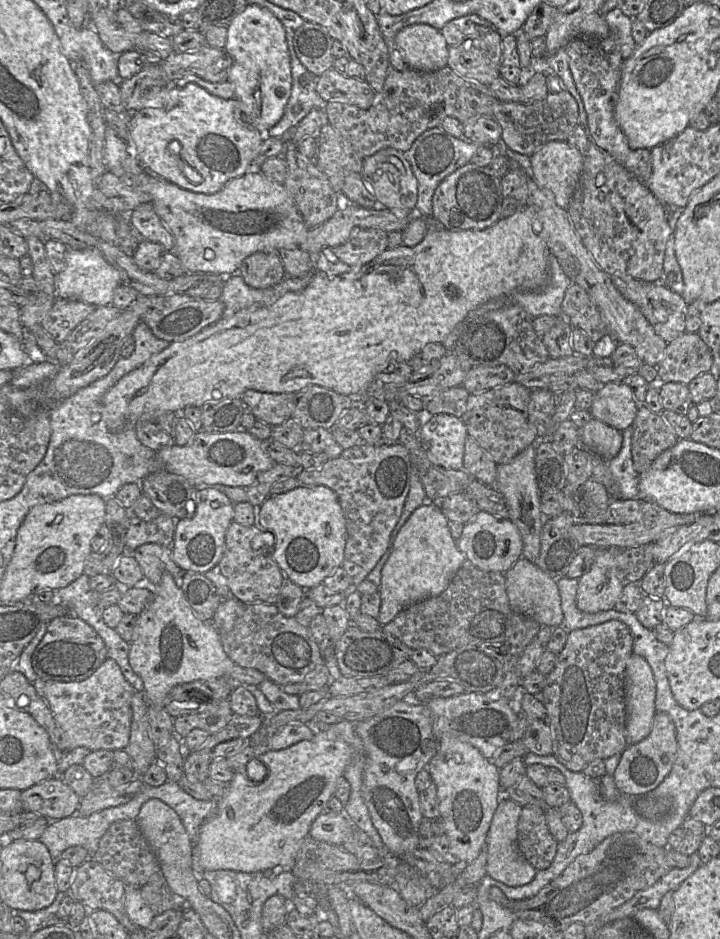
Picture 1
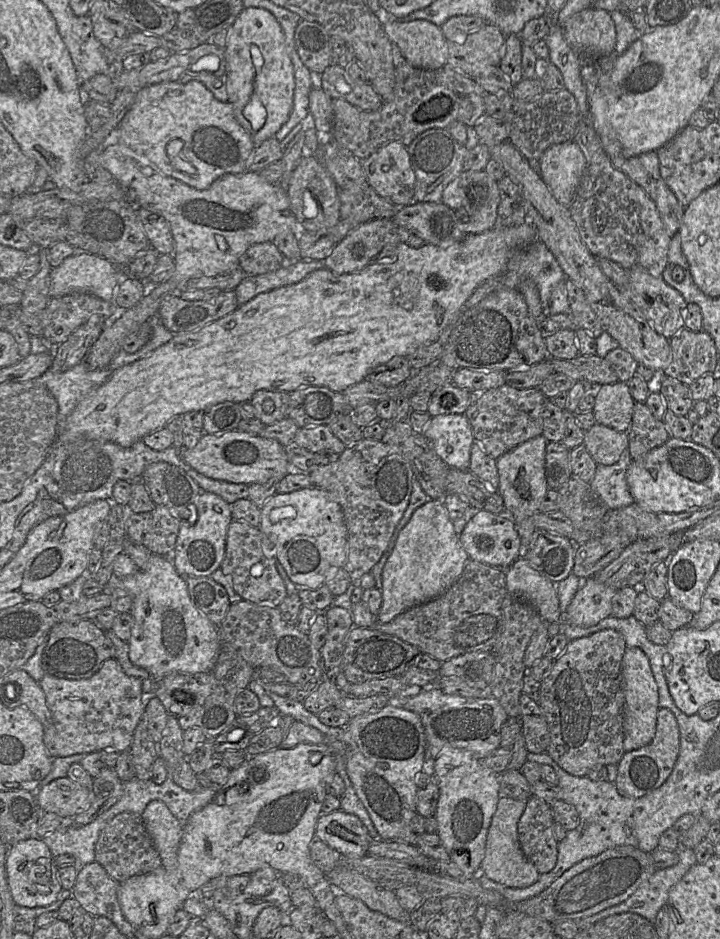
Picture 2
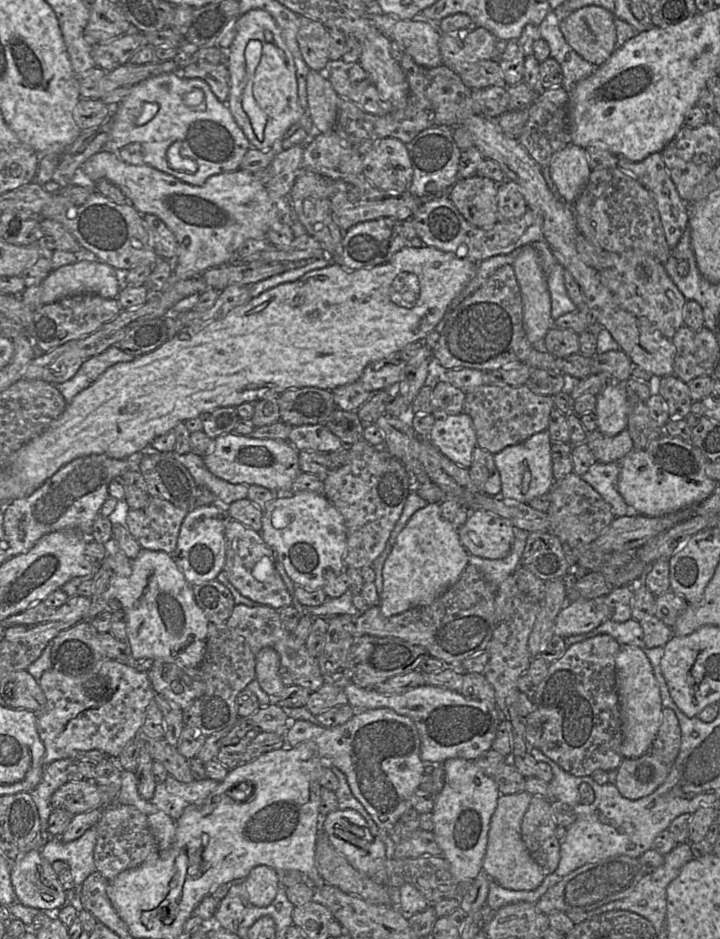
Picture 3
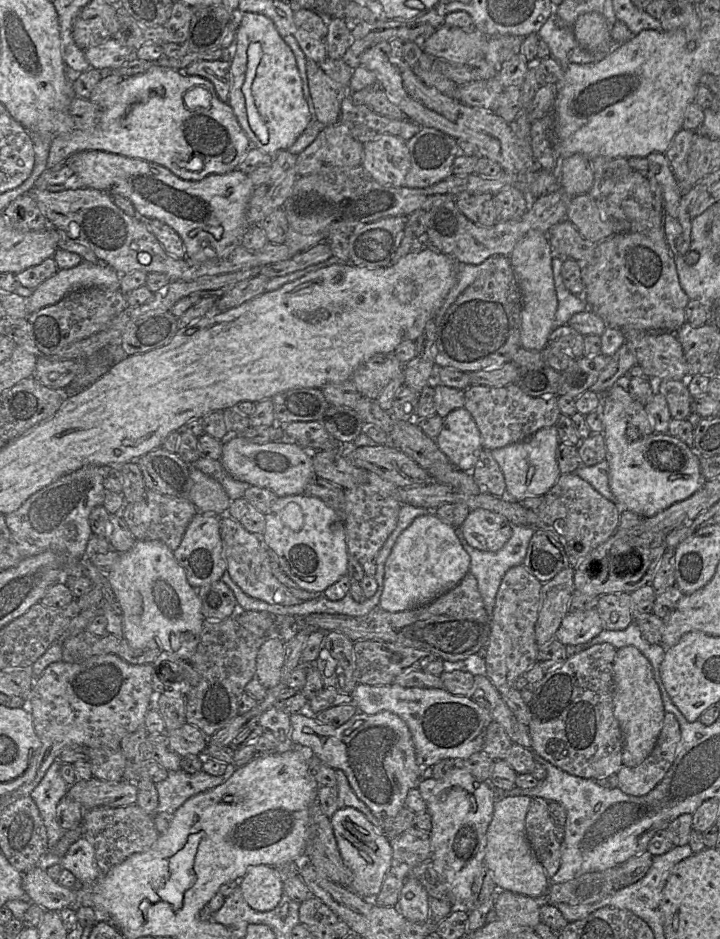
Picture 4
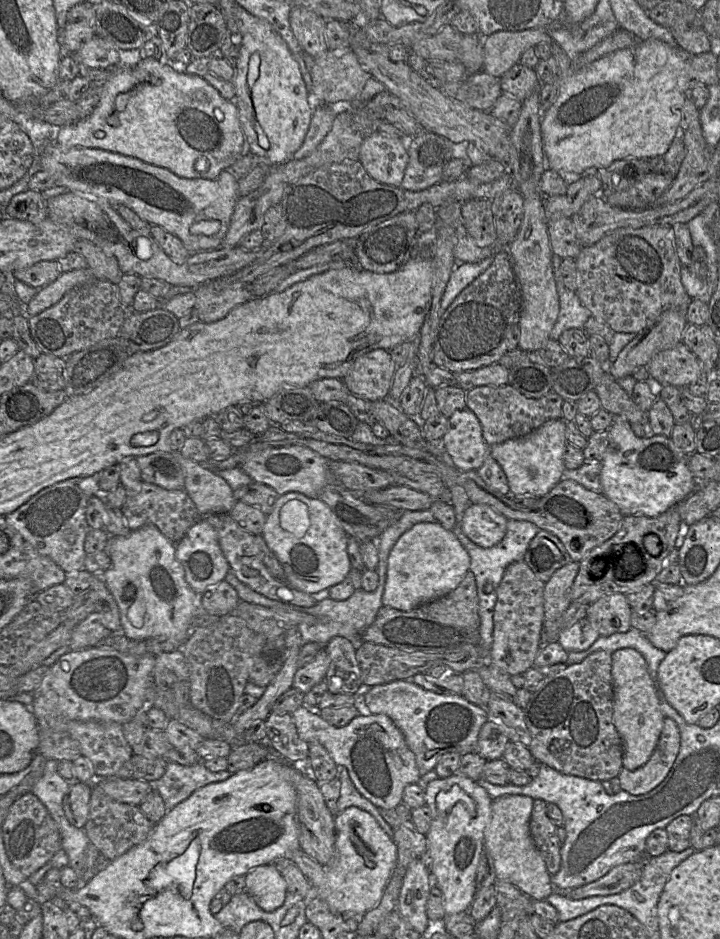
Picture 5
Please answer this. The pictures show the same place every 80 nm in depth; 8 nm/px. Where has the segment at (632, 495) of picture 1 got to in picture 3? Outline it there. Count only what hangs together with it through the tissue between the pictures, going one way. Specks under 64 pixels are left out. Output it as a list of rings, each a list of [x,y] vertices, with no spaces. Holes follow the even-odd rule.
[[[596,462],[580,477],[591,485],[609,504],[615,517],[632,515],[631,508],[626,504],[618,491],[619,462]]]

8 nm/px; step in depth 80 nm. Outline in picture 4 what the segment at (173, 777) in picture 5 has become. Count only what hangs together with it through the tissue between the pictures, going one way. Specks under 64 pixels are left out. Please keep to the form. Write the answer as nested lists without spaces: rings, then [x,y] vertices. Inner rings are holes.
[[[232,764],[227,765],[226,772],[221,776],[213,776],[203,770],[193,774],[182,769],[169,771],[165,780],[155,784],[159,800],[156,814],[165,812],[173,816],[191,797],[224,783],[237,769]]]

